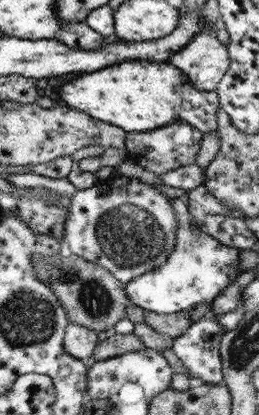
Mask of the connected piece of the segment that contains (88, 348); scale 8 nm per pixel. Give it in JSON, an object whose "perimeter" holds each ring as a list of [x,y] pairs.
{"perimeter":[[[69,323],[65,329],[63,349],[77,359],[87,360],[93,356],[94,349],[102,338],[103,336],[92,329]]]}

